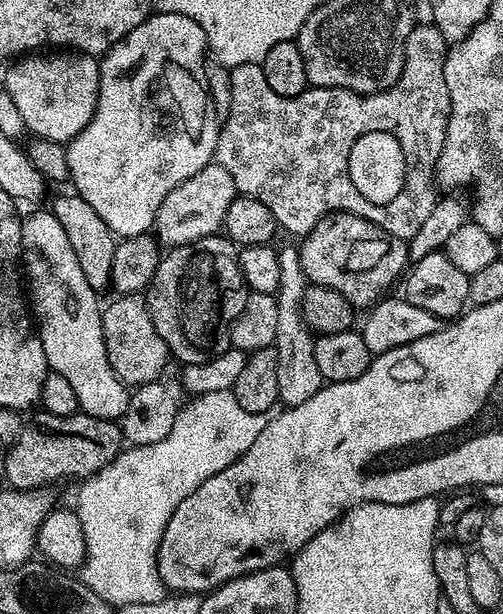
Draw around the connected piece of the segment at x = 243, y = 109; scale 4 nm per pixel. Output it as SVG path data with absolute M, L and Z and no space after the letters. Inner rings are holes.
M417 23L410 30L410 34L406 38L406 46L404 47L404 69L401 70L401 76L397 78L397 82L387 91L376 92L372 95L360 95L350 89L344 88L314 88L309 87L296 97L280 97L267 85L266 76L259 64L243 64L230 71L230 114L219 125L218 135L216 138L216 154L215 163L221 164L226 170L230 170L230 178L234 178L234 186L237 193L241 196L249 196L250 198L258 198L258 202L265 204L270 214L274 214L277 225L281 229L284 228L292 236L303 238L308 235L310 230L314 230L314 226L319 220L333 212L349 212L355 216L366 218L370 222L374 222L381 228L383 232L388 232L392 236L397 236L399 240L409 241L414 234L418 234L418 230L426 223L426 218L430 215L430 210L434 210L438 199L438 185L436 179L436 163L442 154L442 146L446 138L446 114L450 110L450 94L446 90L446 78L444 77L444 58L446 55L446 45L442 34L436 28L435 24ZM373 132L390 134L391 137L398 142L402 148L403 157L405 158L405 184L402 190L390 202L382 205L373 203L367 199L365 195L358 192L354 186L353 176L350 174L350 150L356 145L358 138L364 134Z

